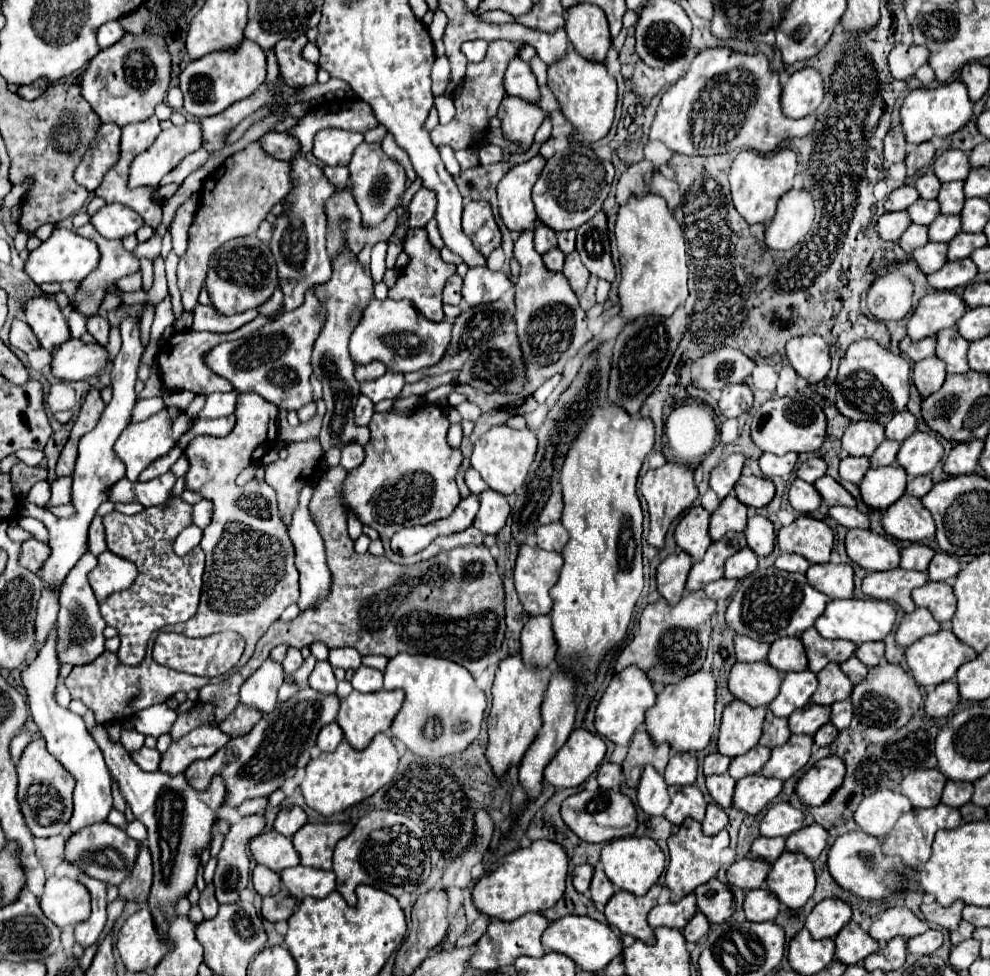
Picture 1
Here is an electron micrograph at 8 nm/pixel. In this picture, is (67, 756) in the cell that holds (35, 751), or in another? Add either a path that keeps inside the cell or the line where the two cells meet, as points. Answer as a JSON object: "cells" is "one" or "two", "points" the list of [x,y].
{"cells":"two","points":[[37,735],[42,736],[46,741],[49,753],[74,777],[74,811],[68,823]]}

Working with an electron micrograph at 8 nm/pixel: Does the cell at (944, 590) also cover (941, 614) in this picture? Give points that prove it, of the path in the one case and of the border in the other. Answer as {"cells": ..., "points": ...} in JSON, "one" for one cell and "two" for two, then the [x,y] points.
{"cells":"one","points":[[943,602]]}

